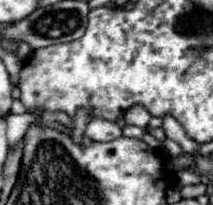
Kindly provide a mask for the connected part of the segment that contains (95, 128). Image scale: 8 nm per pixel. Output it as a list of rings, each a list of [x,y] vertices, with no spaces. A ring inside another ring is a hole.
[[[93,119],[87,125],[85,131],[87,137],[91,137],[93,141],[113,141],[121,137],[121,127],[113,121],[105,121],[105,119]]]

